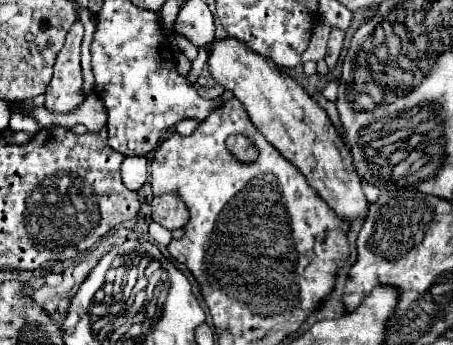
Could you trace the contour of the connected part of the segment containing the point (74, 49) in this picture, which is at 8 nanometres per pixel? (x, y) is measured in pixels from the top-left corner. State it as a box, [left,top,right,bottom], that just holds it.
[46,21,84,113]

